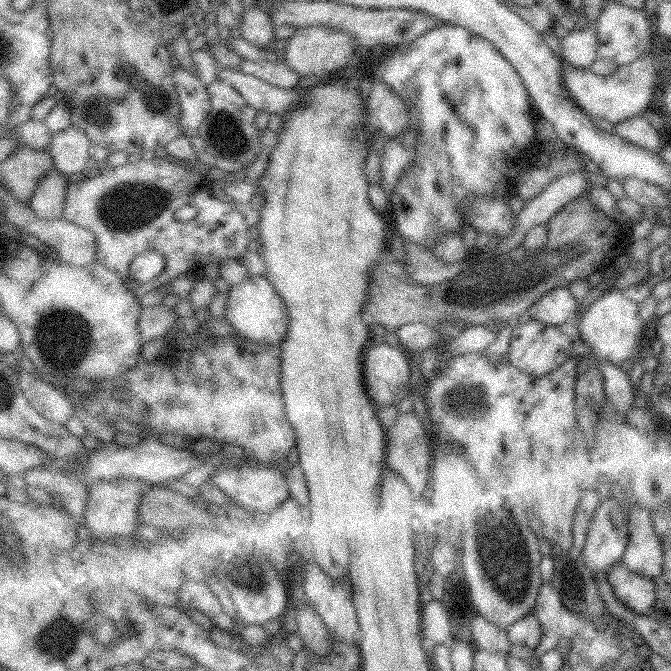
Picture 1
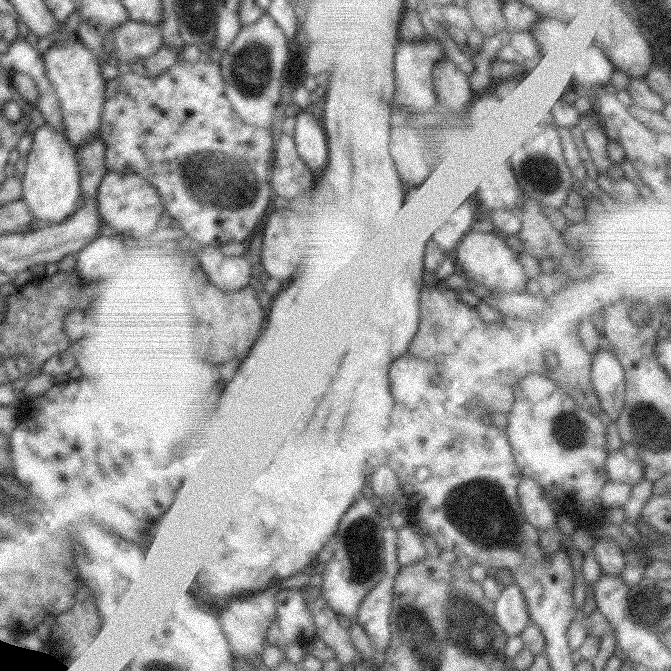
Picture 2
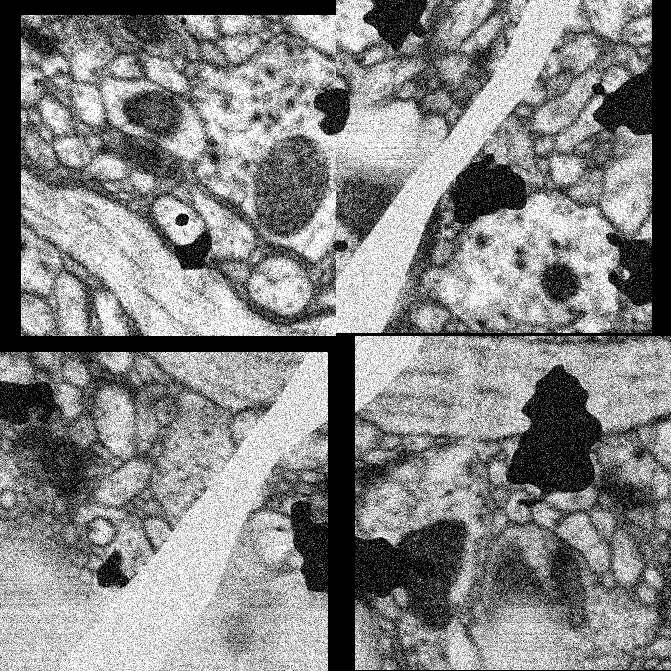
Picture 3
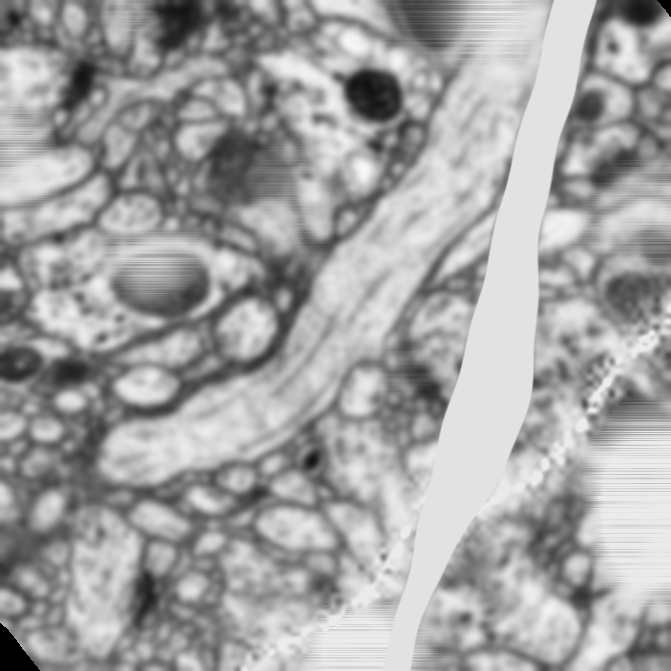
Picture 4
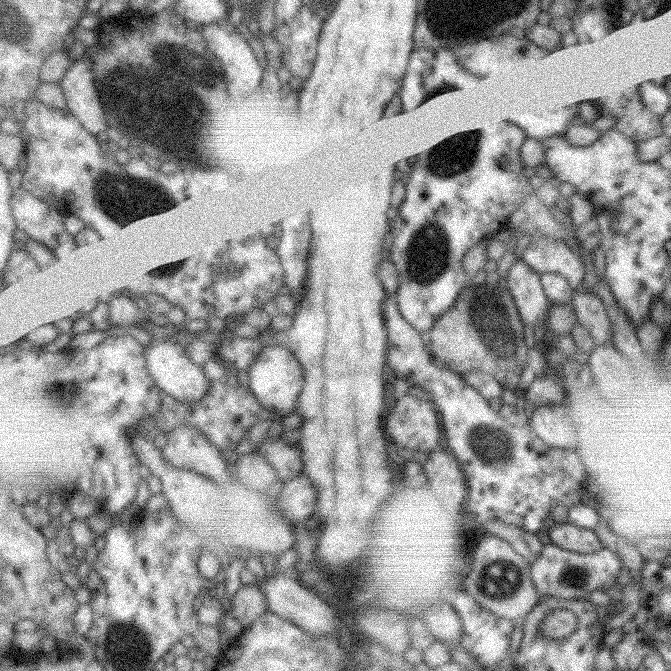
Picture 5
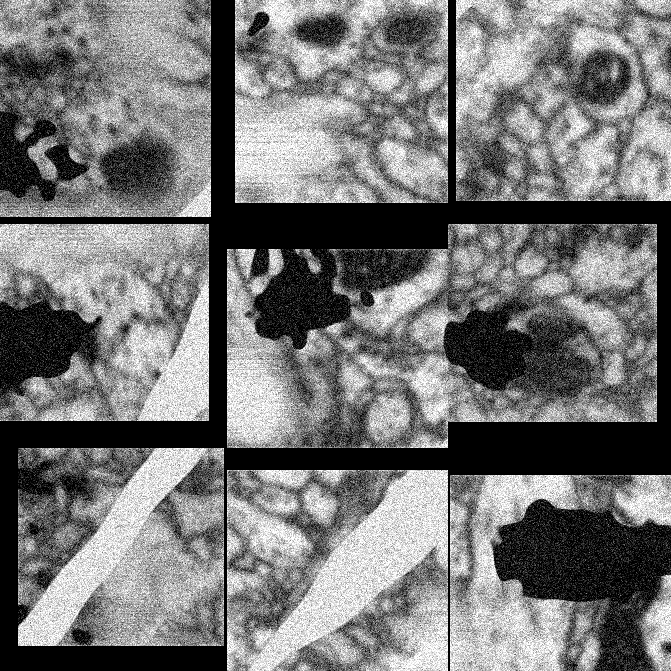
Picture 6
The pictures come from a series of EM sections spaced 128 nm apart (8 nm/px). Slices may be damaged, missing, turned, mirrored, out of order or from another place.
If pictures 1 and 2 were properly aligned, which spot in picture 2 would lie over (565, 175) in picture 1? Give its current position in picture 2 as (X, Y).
(19, 374)

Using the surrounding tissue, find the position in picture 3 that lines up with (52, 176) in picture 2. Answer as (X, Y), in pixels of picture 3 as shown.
(358, 27)

